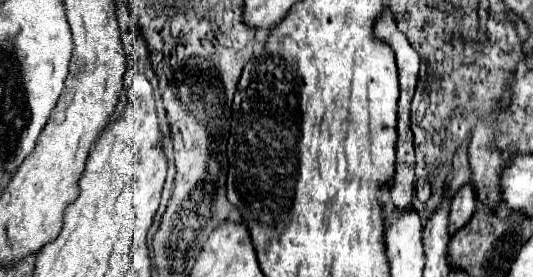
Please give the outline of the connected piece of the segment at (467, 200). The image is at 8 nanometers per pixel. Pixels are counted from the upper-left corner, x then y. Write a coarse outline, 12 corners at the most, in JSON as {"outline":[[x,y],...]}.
{"outline":[[468,182],[454,194],[450,232],[462,228],[476,208]]}

